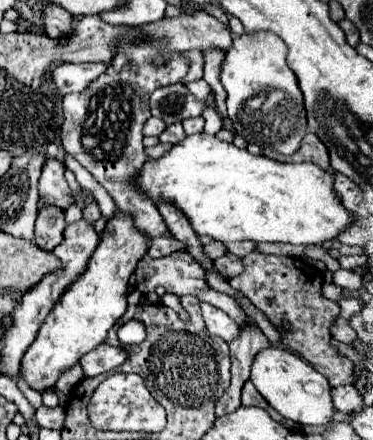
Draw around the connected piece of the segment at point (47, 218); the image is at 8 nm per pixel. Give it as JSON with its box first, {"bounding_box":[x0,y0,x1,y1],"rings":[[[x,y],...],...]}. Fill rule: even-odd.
{"bounding_box":[34,207,66,251],"rings":[[[44,207],[38,211],[36,227],[34,227],[34,243],[44,249],[52,251],[62,241],[62,231],[66,227],[64,211],[58,207]]]}

